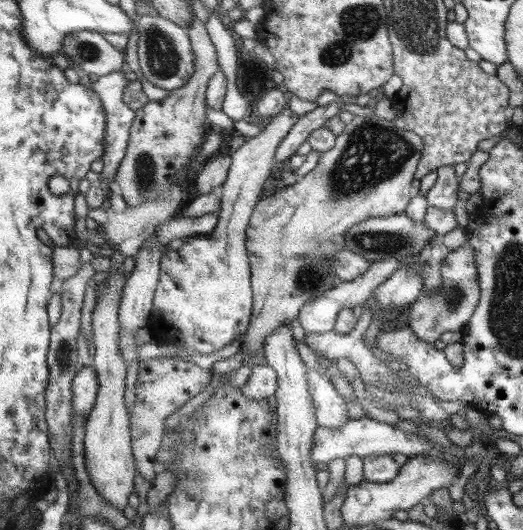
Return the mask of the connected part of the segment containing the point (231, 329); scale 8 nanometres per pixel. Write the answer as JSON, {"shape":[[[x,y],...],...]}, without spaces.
{"shape":[[[289,107],[271,118],[269,125],[261,133],[252,137],[231,155],[231,167],[226,182],[220,187],[221,209],[217,214],[218,224],[209,236],[187,238],[182,247],[177,250],[166,248],[160,259],[160,274],[156,293],[153,299],[148,328],[155,336],[156,344],[165,344],[184,348],[184,354],[174,357],[191,361],[193,352],[212,354],[232,344],[236,338],[246,334],[252,316],[252,287],[250,254],[247,250],[247,229],[250,225],[252,213],[257,202],[265,195],[265,189],[270,183],[269,176],[275,166],[277,150],[293,126],[299,122],[299,115],[293,113]]]}

